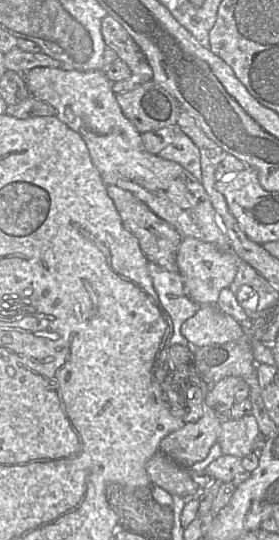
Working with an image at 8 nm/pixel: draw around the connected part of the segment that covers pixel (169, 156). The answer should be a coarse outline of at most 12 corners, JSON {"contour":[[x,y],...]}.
{"contour":[[181,130],[160,151],[201,182],[199,148]]}

